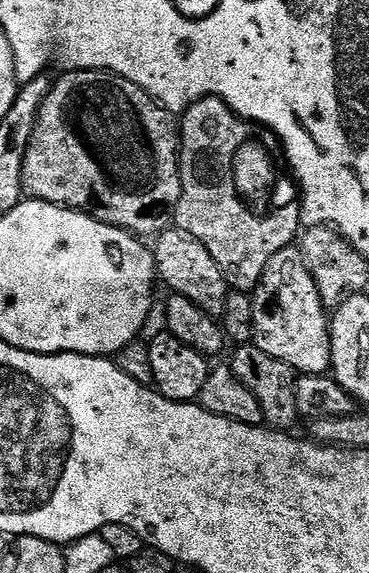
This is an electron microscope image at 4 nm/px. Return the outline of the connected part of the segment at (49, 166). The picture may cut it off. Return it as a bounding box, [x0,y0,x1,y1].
[22,70,181,236]

